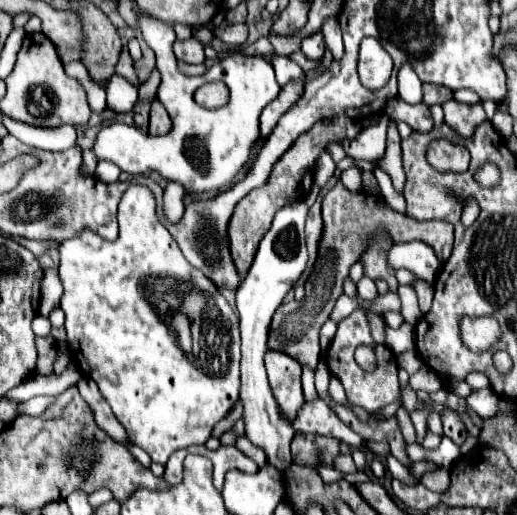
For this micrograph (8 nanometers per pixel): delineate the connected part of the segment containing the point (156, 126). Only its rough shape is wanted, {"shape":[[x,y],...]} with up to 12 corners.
{"shape":[[159,99],[151,103],[149,135],[163,135],[171,129],[167,109]]}

